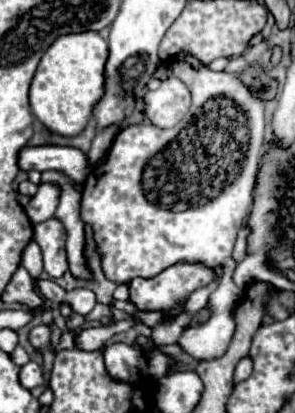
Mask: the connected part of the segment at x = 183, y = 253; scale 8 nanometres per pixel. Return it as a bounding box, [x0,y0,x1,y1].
[80,56,264,360]

